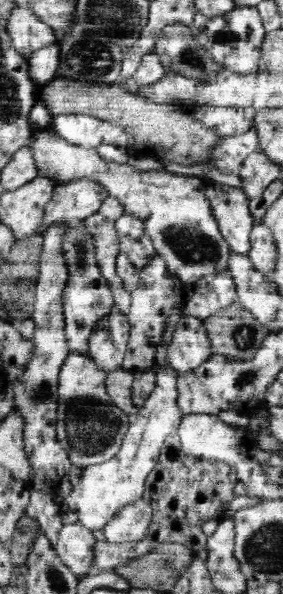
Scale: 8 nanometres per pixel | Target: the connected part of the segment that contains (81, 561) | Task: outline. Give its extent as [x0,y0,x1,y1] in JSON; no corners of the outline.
[55,522,95,577]

